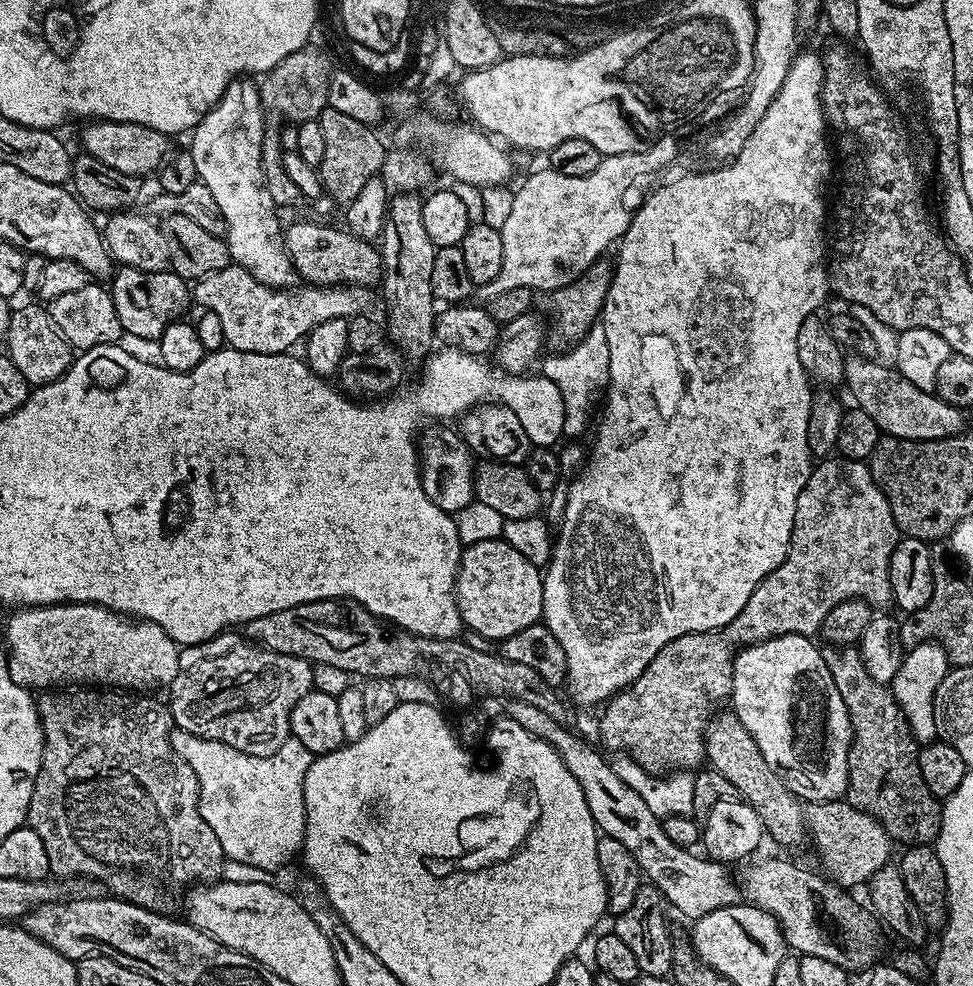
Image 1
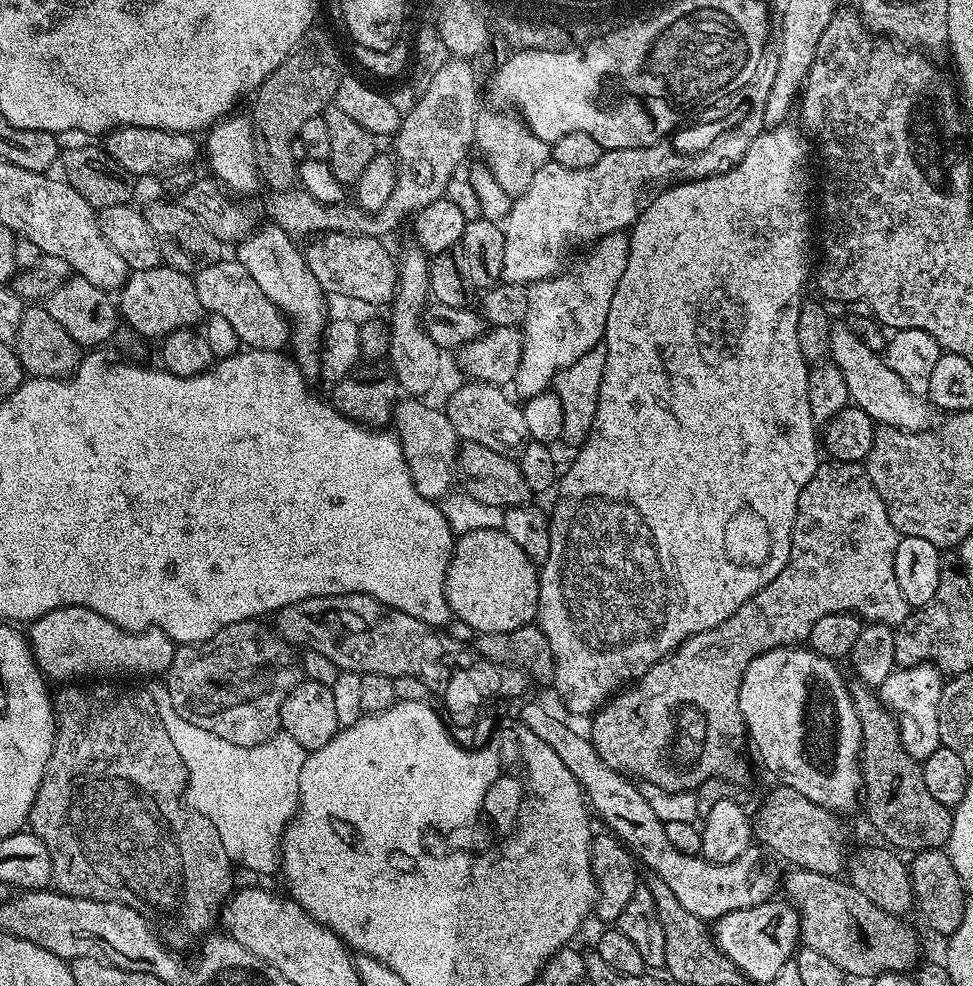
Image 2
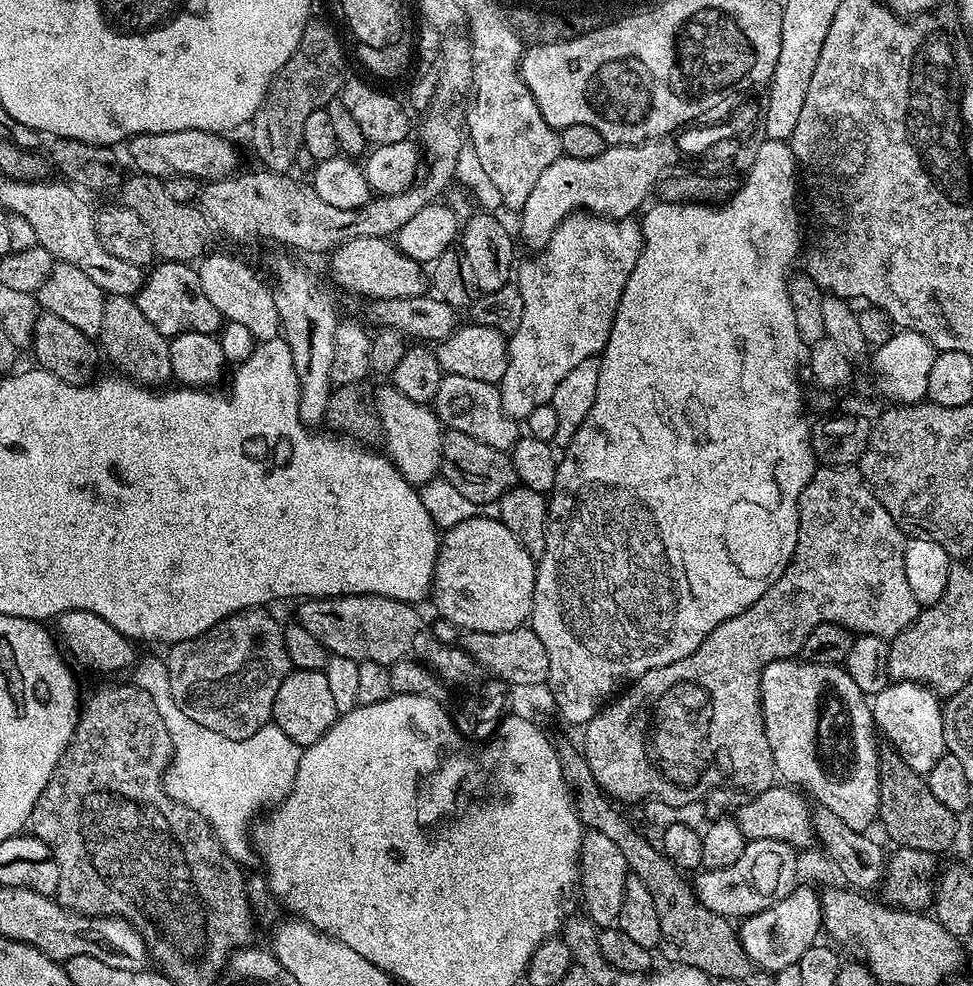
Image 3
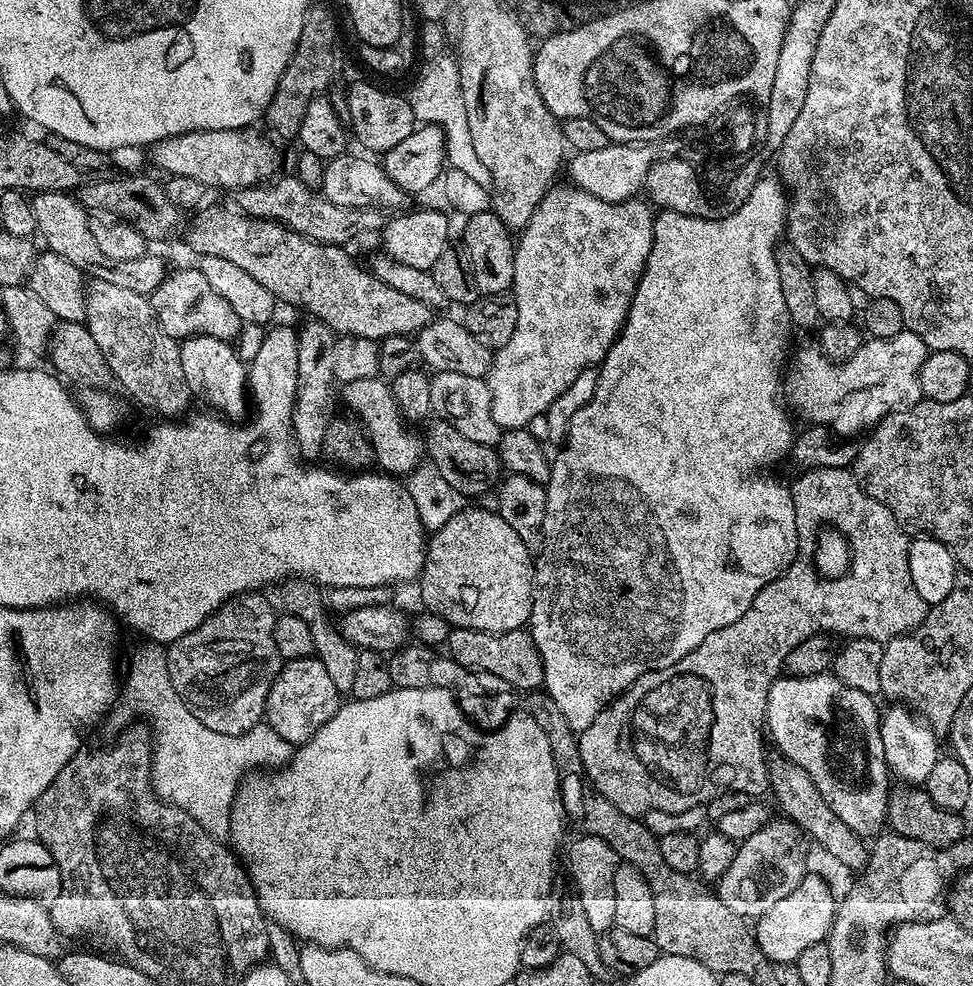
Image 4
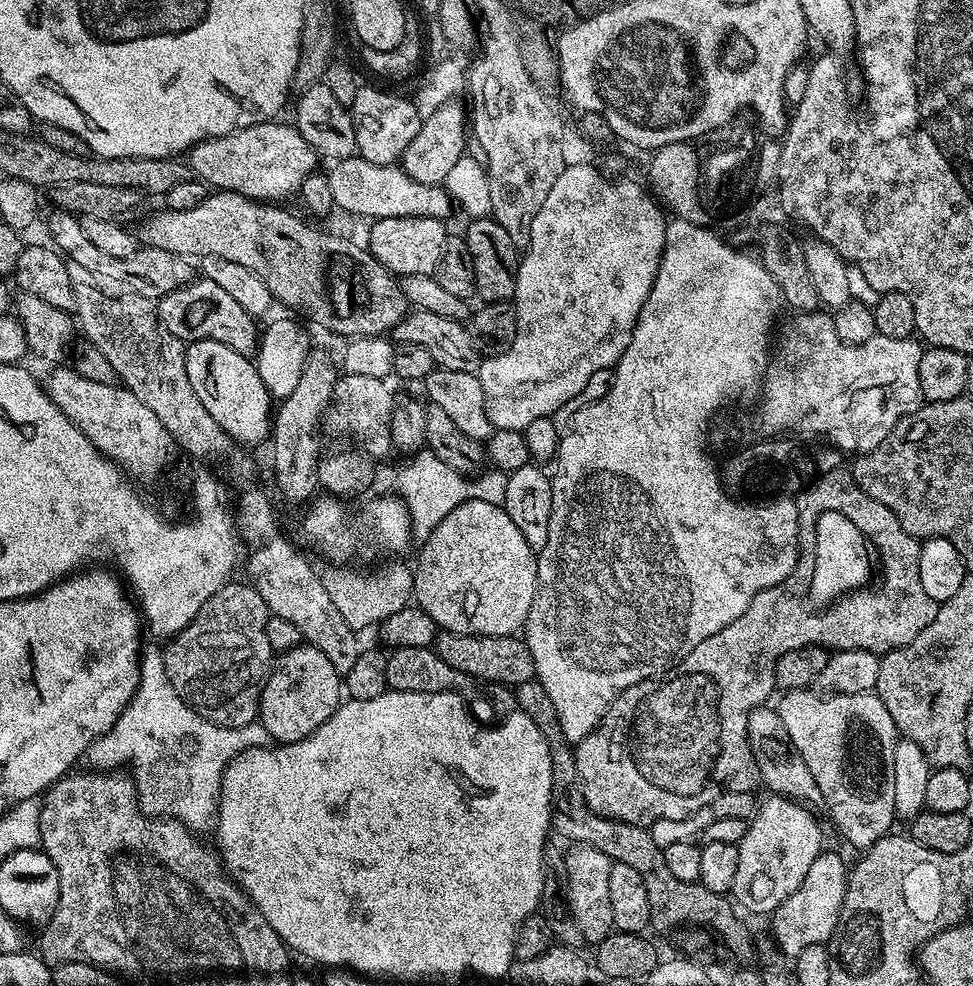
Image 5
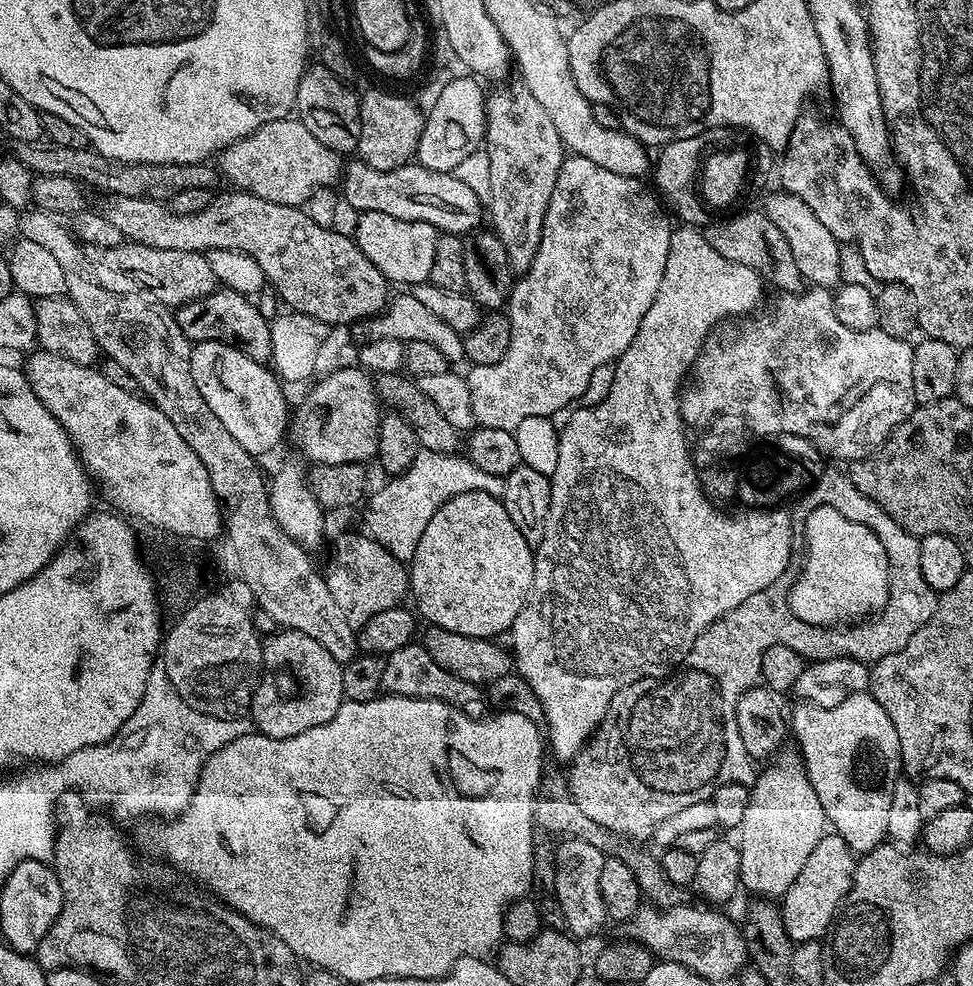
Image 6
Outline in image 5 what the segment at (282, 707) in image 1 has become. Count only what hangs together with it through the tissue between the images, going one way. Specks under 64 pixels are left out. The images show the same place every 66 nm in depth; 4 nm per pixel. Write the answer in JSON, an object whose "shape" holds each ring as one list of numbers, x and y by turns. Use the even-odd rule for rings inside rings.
{"shape":[[224,583,164,648,170,686,199,716,223,728,246,726,257,719,260,695,274,663,270,638,266,638,270,613,262,594,251,583,232,583]]}

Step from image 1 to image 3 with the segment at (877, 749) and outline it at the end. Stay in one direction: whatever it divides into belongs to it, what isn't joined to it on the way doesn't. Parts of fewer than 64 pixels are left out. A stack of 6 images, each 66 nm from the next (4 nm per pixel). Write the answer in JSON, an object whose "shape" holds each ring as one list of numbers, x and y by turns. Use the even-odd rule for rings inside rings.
{"shape":[[884,754,880,757,880,814,878,817,879,827,884,827,884,832,893,840,893,845,901,848,913,848,933,854,941,854,956,840,957,813,946,810,934,794,930,794,930,786,927,779,921,773,910,770,906,762,895,754]]}

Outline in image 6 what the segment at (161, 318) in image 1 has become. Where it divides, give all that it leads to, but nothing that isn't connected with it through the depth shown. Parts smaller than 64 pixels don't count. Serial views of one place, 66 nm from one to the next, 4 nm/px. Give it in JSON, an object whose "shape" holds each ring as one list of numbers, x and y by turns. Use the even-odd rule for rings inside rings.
{"shape":[[220,286,217,287,216,291,206,294,202,298,179,305,175,309,174,315,178,326,182,330,182,334,186,334,188,340,198,344,207,340,210,342,222,342,226,346,230,346,234,350,246,354,246,358,254,358,254,362,267,365,272,358,272,347,270,346,270,330,272,329,272,325,269,317,264,317,252,303,253,301,249,297,243,296,240,292]]}

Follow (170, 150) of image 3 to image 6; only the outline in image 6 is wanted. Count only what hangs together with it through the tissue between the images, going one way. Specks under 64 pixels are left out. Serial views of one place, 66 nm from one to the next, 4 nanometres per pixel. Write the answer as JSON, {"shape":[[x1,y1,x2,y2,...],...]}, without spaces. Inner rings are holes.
{"shape":[[298,118,266,122,266,126,225,148,219,153,219,160,219,175,232,183,229,185,279,204,307,205,314,190,333,187,342,176,341,153,322,146]]}

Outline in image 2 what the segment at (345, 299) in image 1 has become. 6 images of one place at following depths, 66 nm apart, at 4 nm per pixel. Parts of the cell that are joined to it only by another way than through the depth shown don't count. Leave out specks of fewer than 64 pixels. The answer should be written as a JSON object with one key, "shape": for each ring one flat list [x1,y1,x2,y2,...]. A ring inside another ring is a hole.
{"shape":[[221,258,214,266,206,266,195,273,194,279,205,313,213,312,221,316,232,327,233,334,244,343,241,345,275,352,289,343,290,325,287,316,276,309,274,302,270,302,262,290,258,290,258,282,250,278,246,266,234,258]]}

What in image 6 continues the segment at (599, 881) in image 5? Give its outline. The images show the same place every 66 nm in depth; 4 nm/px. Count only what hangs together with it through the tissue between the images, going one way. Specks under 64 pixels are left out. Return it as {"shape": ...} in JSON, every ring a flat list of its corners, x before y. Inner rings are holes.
{"shape":[[571,838,561,839,555,845,556,850,556,896,557,902,564,915,564,928,573,937,596,936,604,928,604,923,609,923,610,917,606,910,606,902,602,902,602,866,606,859,602,850,590,846,590,842,582,842]]}

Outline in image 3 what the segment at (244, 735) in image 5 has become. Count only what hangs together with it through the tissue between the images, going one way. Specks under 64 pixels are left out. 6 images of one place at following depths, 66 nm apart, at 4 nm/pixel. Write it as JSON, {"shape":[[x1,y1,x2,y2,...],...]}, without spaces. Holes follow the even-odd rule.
{"shape":[[141,655,134,665,135,672,136,685,155,696,158,714,162,714,162,722,166,722,166,730,172,739,172,763,168,765,168,771,164,774,164,788,172,800,184,804,201,816,203,812,210,812,210,798,220,796,280,796,284,800,287,798,298,774,302,748,290,738,286,738,286,734,282,734,277,724,269,722,266,726,262,726,262,730,258,730,258,734,241,740,214,734,214,730,198,726,198,722,194,722,194,718,189,718,182,710,182,706,174,702,174,694,170,690,168,665,161,657,159,660,156,656]]}

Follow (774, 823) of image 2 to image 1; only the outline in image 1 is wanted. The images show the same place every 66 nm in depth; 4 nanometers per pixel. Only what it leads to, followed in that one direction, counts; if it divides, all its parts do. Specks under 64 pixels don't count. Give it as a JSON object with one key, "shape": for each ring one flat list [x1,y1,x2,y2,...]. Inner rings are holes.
{"shape":[[847,799,813,803,807,809,806,824,810,829,810,844,812,840,817,854,820,855,819,867,826,873,827,879,845,890,856,890,859,884,860,887,867,885,872,875,893,859,894,841,888,831,879,820,858,810]]}

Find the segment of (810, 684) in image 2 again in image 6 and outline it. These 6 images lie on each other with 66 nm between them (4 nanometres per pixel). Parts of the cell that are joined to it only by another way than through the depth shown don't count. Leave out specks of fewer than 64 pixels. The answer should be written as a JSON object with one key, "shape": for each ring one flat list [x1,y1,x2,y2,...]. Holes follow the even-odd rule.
{"shape":[[868,692,854,694,854,698,846,698,846,702,838,702,838,706,829,708,814,706,807,702,800,702,795,706,797,708,793,710,792,714,790,712,790,732,792,736,796,735,796,740,800,743,798,752,804,761,804,770,810,778,810,786,814,786,814,794,818,794,818,802,822,802,825,821,830,825,831,831,835,835,841,836,846,842,846,846,852,848,853,853,863,854,874,850,879,844,885,843,888,834,890,802,894,798,894,786,902,776,898,730,894,730,894,722,890,722,890,714,886,714,886,710,882,710,882,706,878,706,878,702]]}

